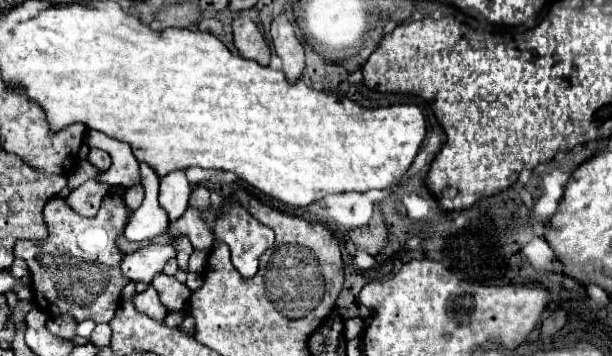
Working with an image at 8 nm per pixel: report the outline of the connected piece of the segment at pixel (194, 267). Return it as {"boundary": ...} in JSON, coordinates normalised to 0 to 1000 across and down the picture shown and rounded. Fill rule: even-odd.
{"boundary":[[[317,702],[314,719],[310,719],[310,758],[307,764],[324,764],[324,758],[333,758],[337,747],[337,730],[340,730],[340,708],[343,702]]]}

